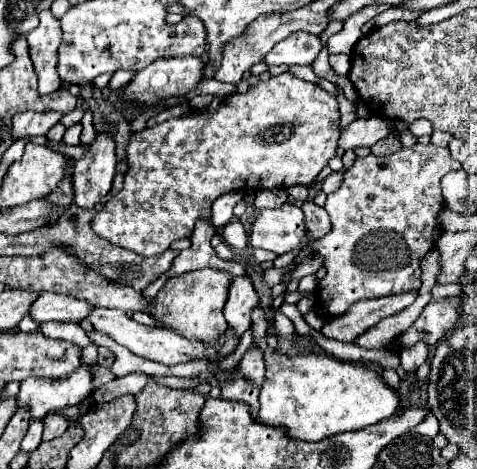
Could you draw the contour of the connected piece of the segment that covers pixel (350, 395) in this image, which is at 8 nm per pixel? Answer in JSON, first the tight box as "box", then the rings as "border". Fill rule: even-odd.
{"box":[252,304,402,442],"border":[[[258,304],[252,310],[252,336],[262,350],[266,364],[266,376],[260,390],[260,422],[288,428],[288,434],[294,440],[318,442],[338,432],[348,432],[342,428],[362,430],[378,424],[382,418],[388,418],[398,410],[402,396],[390,388],[376,370],[338,360],[324,352],[306,352],[296,356],[278,354],[268,348],[268,328],[270,318],[266,316],[264,306]]]}

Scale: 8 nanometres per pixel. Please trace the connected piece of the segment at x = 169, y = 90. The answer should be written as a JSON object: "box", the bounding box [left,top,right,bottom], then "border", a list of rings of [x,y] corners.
{"box":[124,56,204,104],"border":[[[180,56],[180,58],[160,58],[140,70],[134,80],[124,88],[124,98],[134,104],[160,104],[168,100],[182,98],[188,90],[194,90],[204,76],[204,62],[196,56]]]}

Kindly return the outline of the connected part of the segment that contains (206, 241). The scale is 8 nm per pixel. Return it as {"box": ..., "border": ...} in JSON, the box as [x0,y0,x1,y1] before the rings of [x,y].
{"box":[144,220,246,300],"border":[[[210,220],[198,222],[196,230],[192,234],[192,246],[184,252],[180,252],[176,256],[176,260],[172,262],[172,268],[168,272],[164,272],[162,276],[155,282],[150,284],[144,291],[144,297],[152,300],[158,292],[164,287],[166,279],[186,274],[186,272],[194,272],[200,268],[220,268],[220,270],[228,270],[234,276],[246,275],[246,269],[238,262],[228,262],[228,260],[220,260],[214,252],[214,248],[210,246],[210,238],[216,234],[214,226],[210,224]]]}

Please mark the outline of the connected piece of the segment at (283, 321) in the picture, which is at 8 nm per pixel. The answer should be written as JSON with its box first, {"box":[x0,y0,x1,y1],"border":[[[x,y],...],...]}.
{"box":[276,312,296,338],"border":[[[278,312],[278,320],[276,320],[276,332],[278,332],[278,336],[284,336],[284,338],[292,338],[296,332],[294,332],[294,328],[292,328],[292,320],[290,318],[286,318],[284,314],[280,314]]]}

